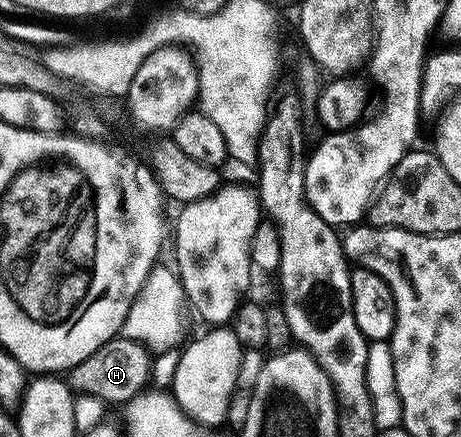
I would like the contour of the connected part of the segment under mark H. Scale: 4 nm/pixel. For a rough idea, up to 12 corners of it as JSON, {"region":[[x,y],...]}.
{"region":[[117,335],[69,371],[76,394],[122,406],[148,388],[148,346]]}

